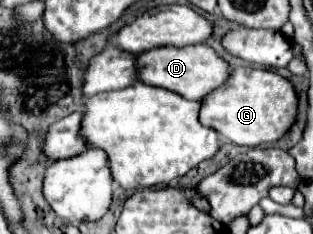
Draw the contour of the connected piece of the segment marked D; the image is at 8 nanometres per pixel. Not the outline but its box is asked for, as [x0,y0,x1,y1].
[136,44,230,100]

